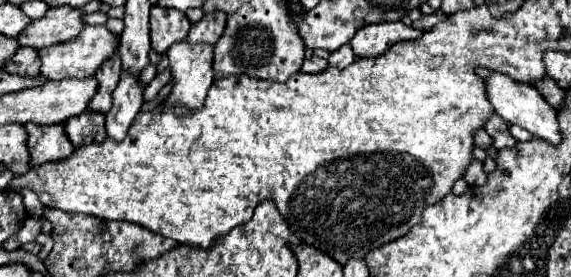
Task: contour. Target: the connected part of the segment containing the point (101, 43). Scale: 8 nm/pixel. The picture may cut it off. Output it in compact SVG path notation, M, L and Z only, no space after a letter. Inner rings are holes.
M86 26L86 30L82 30L82 36L78 36L74 42L64 42L40 50L40 60L42 60L40 74L44 74L50 80L90 78L108 58L112 58L112 54L118 50L118 44L120 38L114 32L110 32L106 26Z

